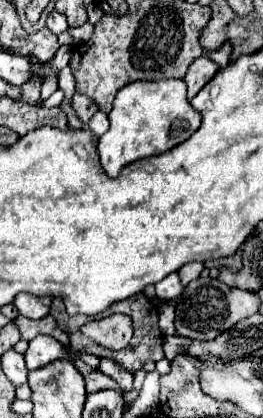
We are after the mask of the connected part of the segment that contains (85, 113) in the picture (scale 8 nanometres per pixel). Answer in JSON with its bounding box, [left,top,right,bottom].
[72,93,98,127]

